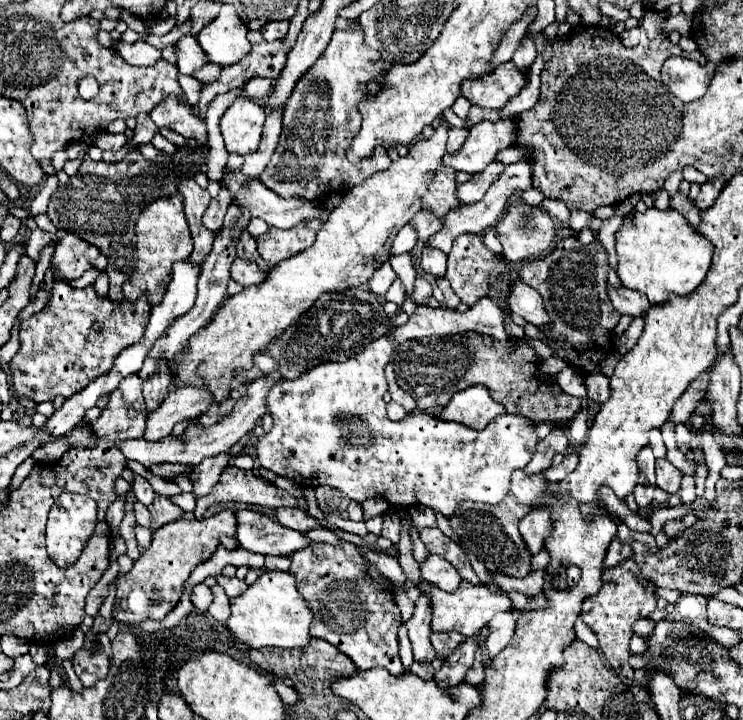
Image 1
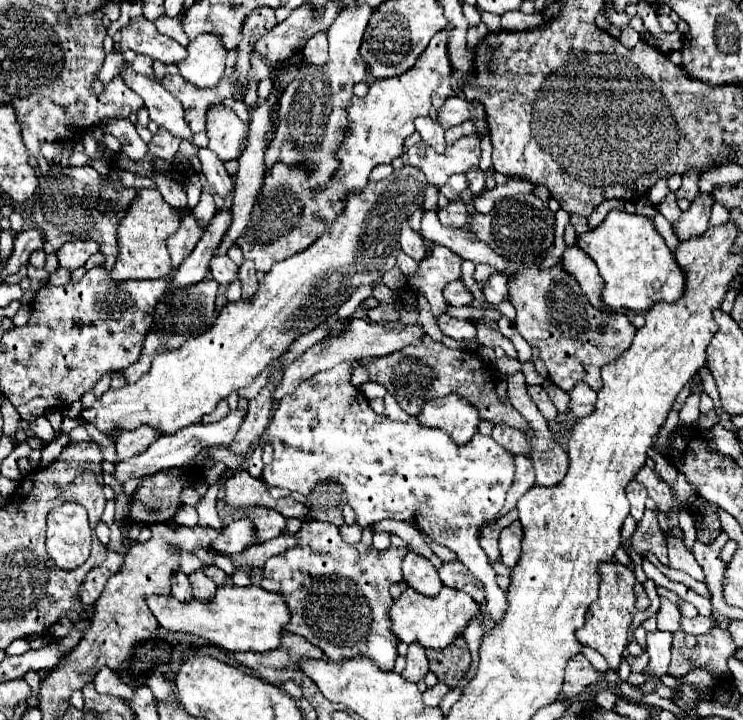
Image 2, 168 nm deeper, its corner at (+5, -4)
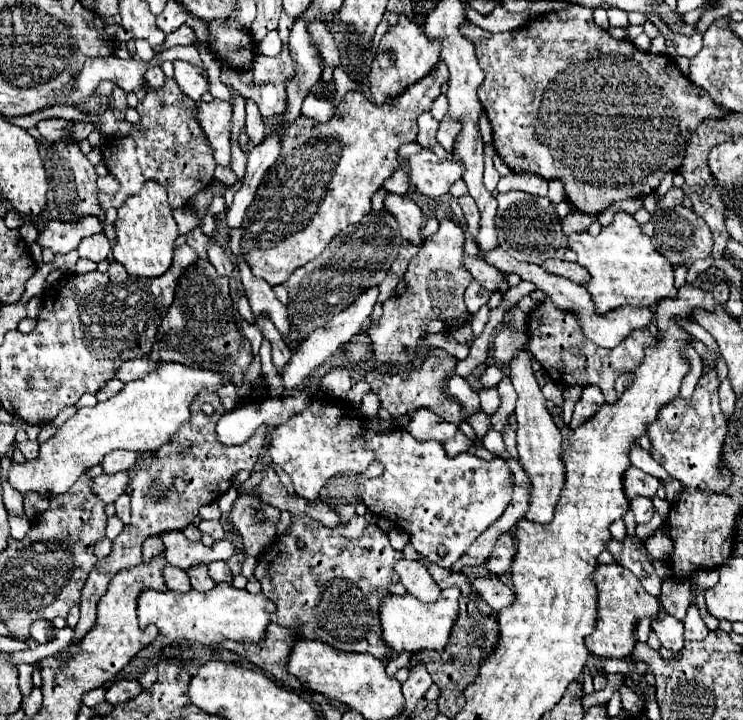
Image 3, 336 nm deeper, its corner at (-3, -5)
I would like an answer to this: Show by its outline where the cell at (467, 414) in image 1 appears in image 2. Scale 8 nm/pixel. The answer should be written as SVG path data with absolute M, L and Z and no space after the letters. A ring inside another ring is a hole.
M458 394L428 400L418 420L424 426L446 430L456 444L466 444L472 440L472 436L478 432L478 424L482 422L476 406Z

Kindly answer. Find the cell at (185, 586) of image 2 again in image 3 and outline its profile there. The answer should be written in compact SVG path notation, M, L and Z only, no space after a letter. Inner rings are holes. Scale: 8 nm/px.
M166 565L164 571L162 571L162 577L164 577L164 583L170 591L190 591L190 581L188 581L188 575L186 571L182 569L176 569L172 565Z

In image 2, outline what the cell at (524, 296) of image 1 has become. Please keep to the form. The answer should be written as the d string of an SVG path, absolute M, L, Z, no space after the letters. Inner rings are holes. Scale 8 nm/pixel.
M500 272L492 274L492 276L488 278L488 282L486 282L486 286L482 288L482 292L484 292L486 300L488 300L492 306L498 306L500 302L510 300L508 278L506 278L506 274L500 274Z

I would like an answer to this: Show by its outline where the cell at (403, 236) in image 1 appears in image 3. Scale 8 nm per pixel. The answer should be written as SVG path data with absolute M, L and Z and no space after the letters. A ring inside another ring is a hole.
M486 143L486 169L484 169L484 185L490 189L490 191L494 191L496 189L496 185L498 185L498 181L500 181L501 176L498 175L498 171L494 169L494 165L492 165L492 155L494 155L496 151L494 151L494 147L492 147L492 143Z

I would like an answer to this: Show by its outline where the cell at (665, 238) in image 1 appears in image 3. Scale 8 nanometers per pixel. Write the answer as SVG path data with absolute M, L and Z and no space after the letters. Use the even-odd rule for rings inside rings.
M618 211L614 221L602 227L596 237L590 233L572 233L568 237L568 249L576 253L578 265L590 273L590 281L584 283L584 287L592 295L598 315L606 315L624 305L654 307L660 299L676 297L678 293L672 265L654 249L634 217L624 211Z

